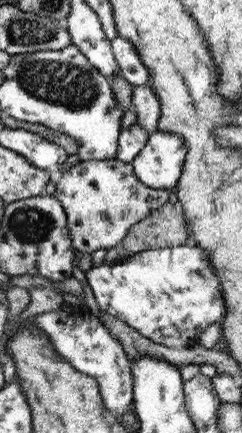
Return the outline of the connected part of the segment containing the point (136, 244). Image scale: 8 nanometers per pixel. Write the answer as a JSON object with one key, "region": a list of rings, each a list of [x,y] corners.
{"region":[[[170,201],[164,204],[160,211],[162,213],[162,224],[156,224],[158,218],[153,215],[152,219],[139,221],[133,225],[126,237],[118,242],[112,251],[116,251],[121,258],[126,258],[142,250],[156,249],[156,247],[170,247],[170,245],[182,245],[186,240],[186,228],[182,227],[182,219],[176,217],[174,221],[174,209],[179,209],[178,204]]]}

